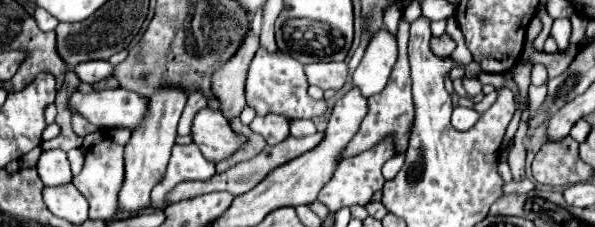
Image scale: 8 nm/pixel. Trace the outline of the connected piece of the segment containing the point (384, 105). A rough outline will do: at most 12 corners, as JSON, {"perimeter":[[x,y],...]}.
{"perimeter":[[401,20],[395,70],[341,158],[383,138],[395,154],[407,150],[413,124],[409,24]]}

